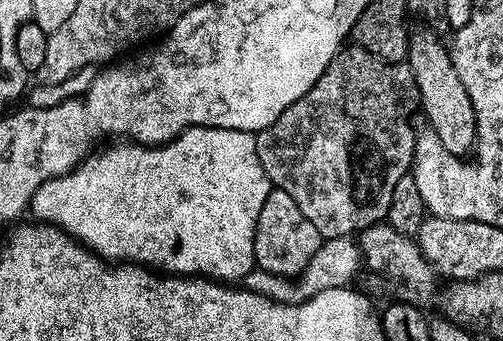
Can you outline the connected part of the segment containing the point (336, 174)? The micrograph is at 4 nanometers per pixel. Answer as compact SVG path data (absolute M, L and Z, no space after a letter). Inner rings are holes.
M344 46L304 96L297 98L277 122L254 133L257 158L268 180L297 202L301 214L317 226L320 237L354 237L369 226L386 221L393 186L412 171L417 128L411 125L411 119L419 111L417 82L407 63L390 64L364 48Z

